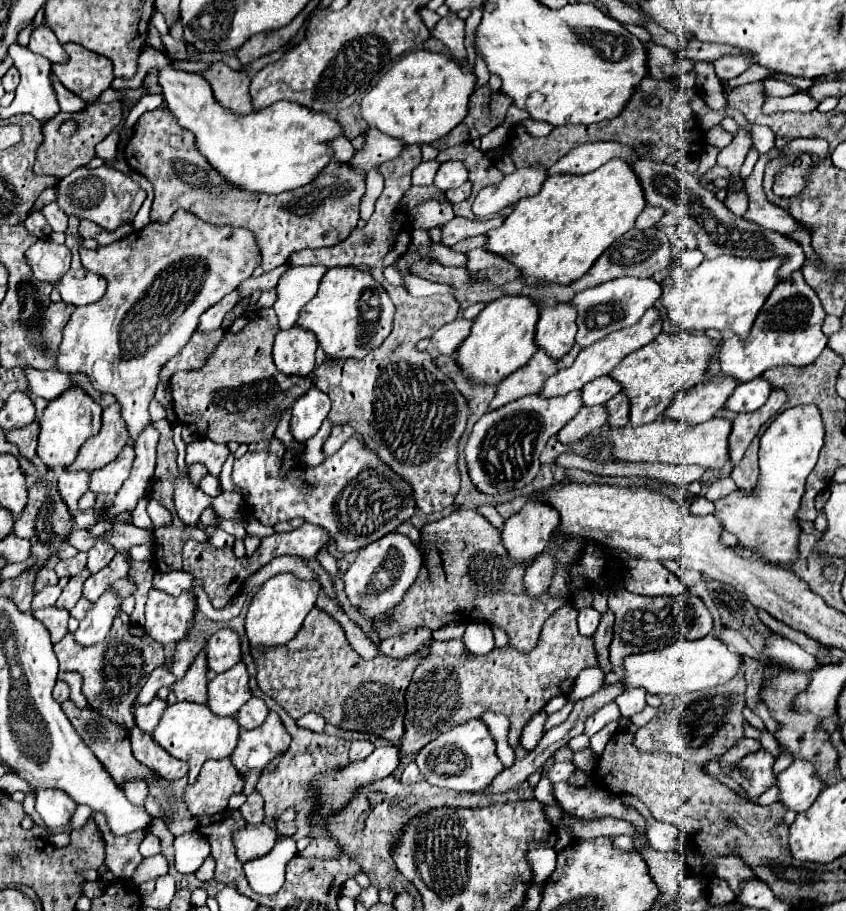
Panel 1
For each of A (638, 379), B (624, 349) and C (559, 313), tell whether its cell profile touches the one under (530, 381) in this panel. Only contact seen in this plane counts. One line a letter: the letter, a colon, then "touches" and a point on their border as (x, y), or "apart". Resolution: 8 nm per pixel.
A: apart
B: touches (544, 380)
C: touches (547, 355)

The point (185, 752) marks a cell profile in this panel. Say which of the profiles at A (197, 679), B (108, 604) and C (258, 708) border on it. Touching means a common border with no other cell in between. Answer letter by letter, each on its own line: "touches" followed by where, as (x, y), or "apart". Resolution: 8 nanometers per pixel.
A: touches (186, 701)
B: apart
C: touches (236, 724)

